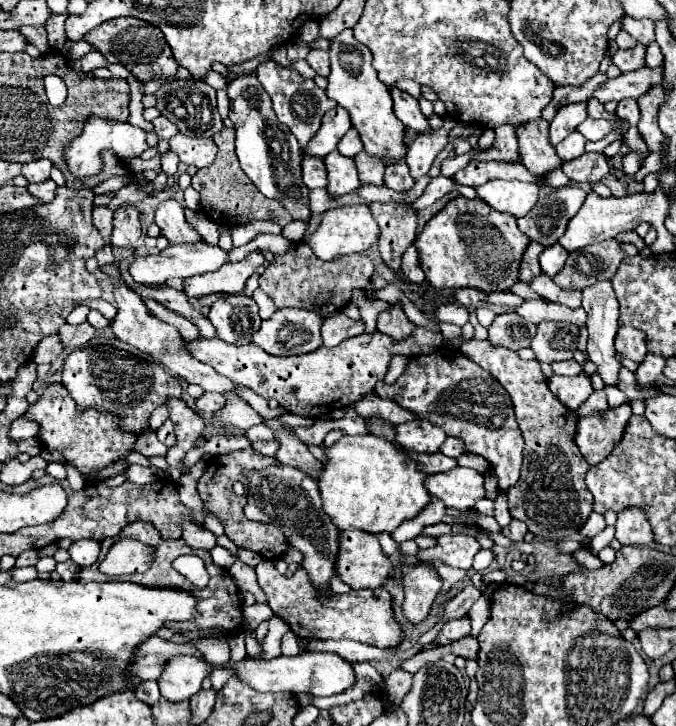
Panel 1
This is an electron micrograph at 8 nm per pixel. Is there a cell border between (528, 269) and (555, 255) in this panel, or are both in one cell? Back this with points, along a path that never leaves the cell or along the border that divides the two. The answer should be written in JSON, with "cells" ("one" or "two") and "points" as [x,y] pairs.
{"cells":"two","points":[[543,273],[542,267],[539,263],[539,257],[540,254],[544,251],[545,247]]}

